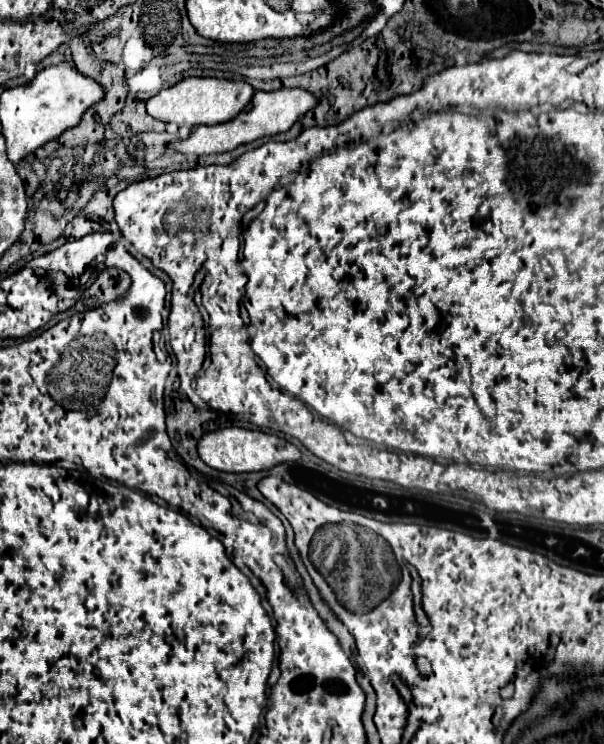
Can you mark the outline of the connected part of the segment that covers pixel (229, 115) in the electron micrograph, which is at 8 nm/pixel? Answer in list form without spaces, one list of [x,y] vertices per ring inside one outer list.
[[[188,77],[182,79],[178,85],[164,89],[152,99],[148,99],[146,109],[158,121],[186,125],[194,129],[198,125],[218,125],[218,123],[232,121],[252,101],[252,95],[254,89],[242,81],[228,81],[228,79],[214,79],[214,77]]]

